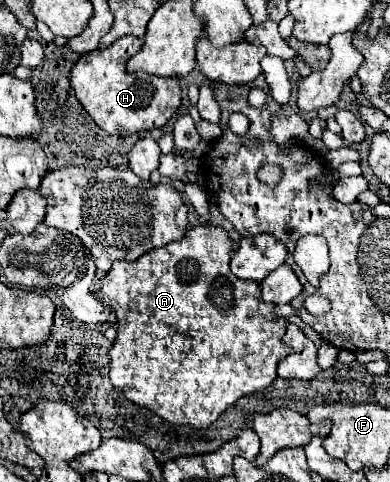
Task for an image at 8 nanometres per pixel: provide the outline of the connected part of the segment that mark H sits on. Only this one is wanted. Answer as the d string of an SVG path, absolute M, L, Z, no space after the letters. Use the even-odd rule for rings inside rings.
M134 36L118 38L108 48L84 54L70 70L70 86L92 120L108 134L136 134L144 128L162 128L180 108L178 78L156 78L146 72L128 74L126 62L142 48L142 40Z

